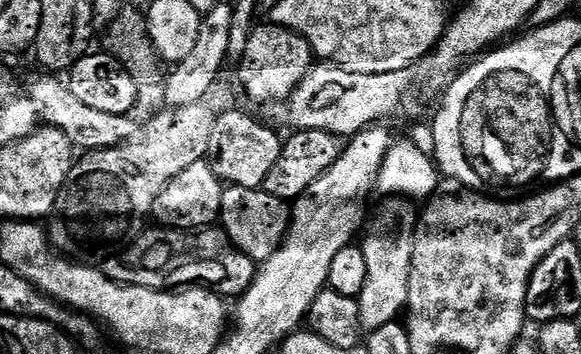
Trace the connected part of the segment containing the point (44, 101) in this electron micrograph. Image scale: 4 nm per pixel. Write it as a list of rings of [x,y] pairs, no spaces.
[[[40,74],[36,81],[26,89],[29,100],[34,102],[43,123],[50,128],[62,130],[66,138],[70,138],[73,149],[83,150],[85,153],[102,151],[104,148],[118,147],[126,143],[137,132],[137,125],[131,124],[128,116],[115,116],[105,114],[102,110],[94,110],[86,106],[86,102],[74,98],[74,90],[71,83],[64,84],[59,75]]]

